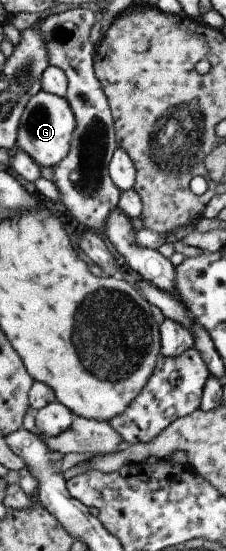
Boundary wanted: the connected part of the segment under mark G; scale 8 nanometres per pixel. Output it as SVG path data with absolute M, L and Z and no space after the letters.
M40 90L26 103L18 127L17 146L41 167L53 167L67 155L75 124L74 113L64 97Z

